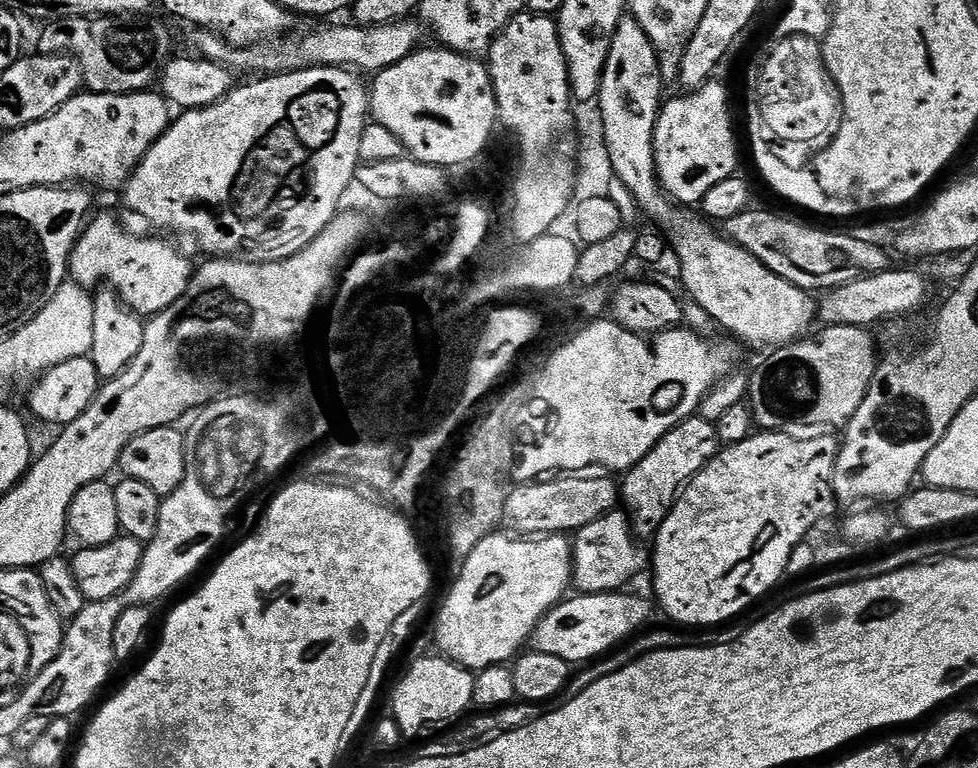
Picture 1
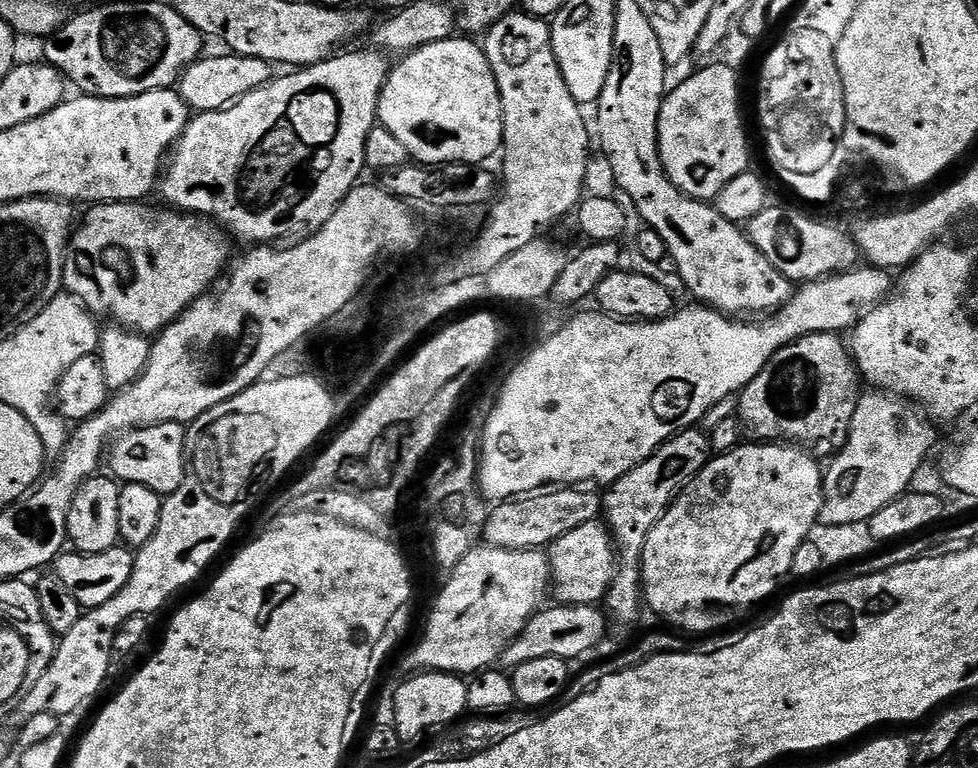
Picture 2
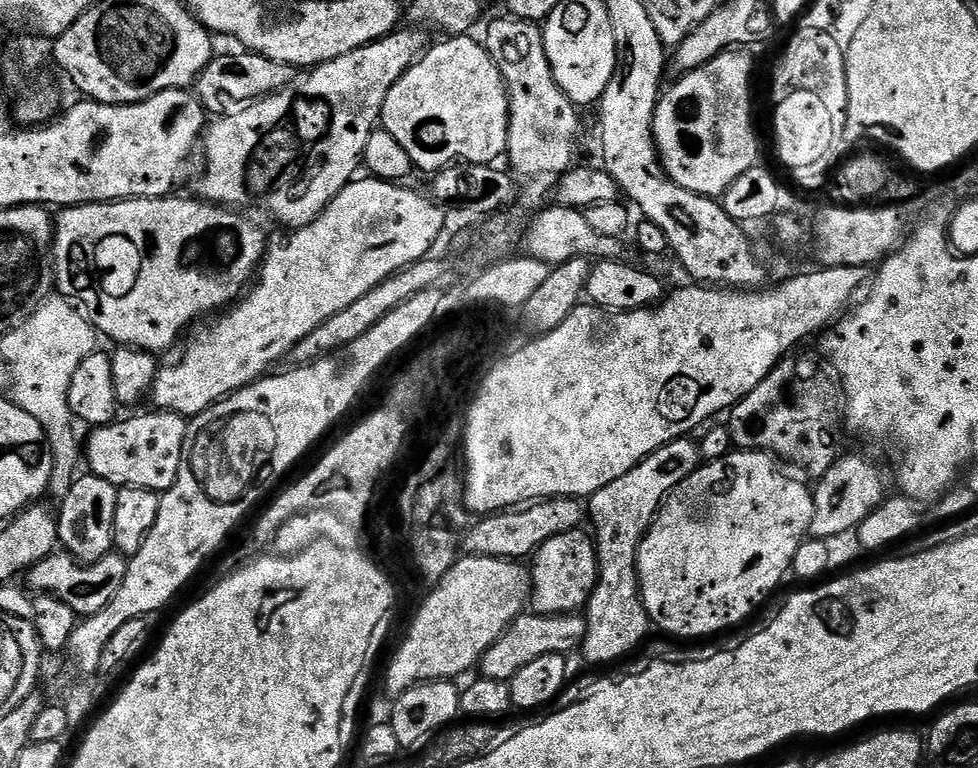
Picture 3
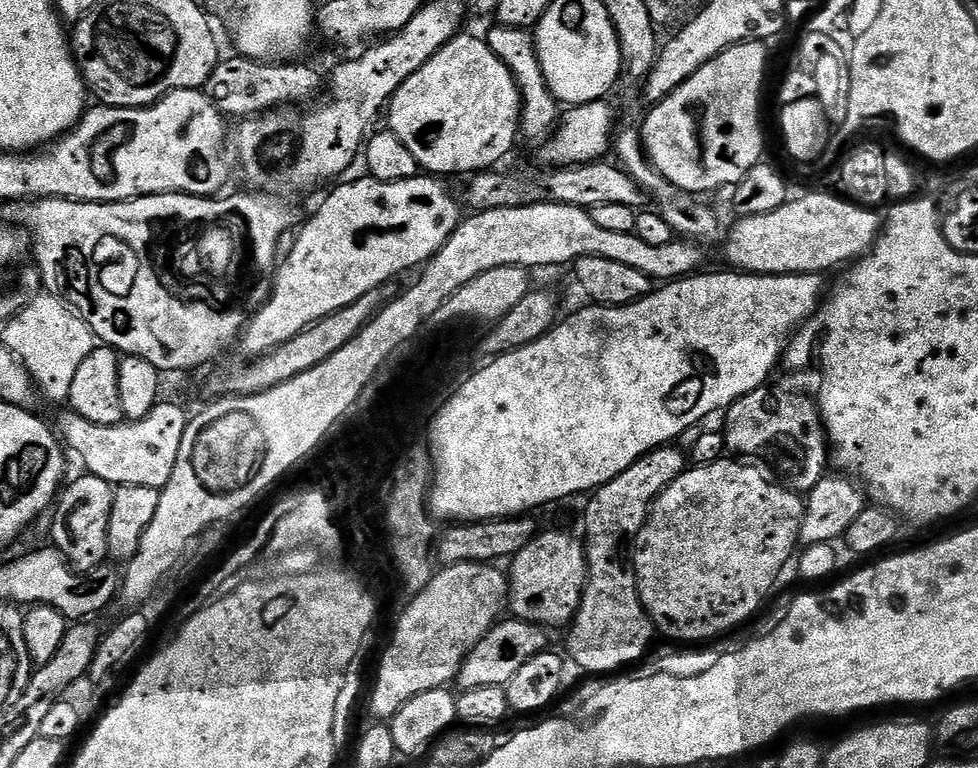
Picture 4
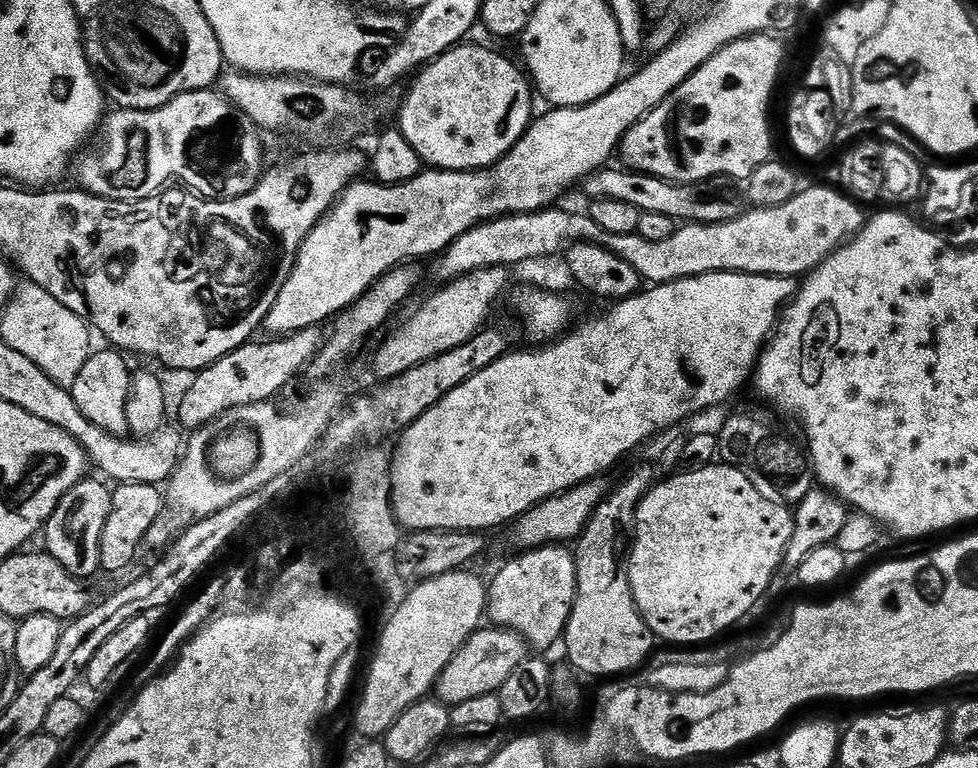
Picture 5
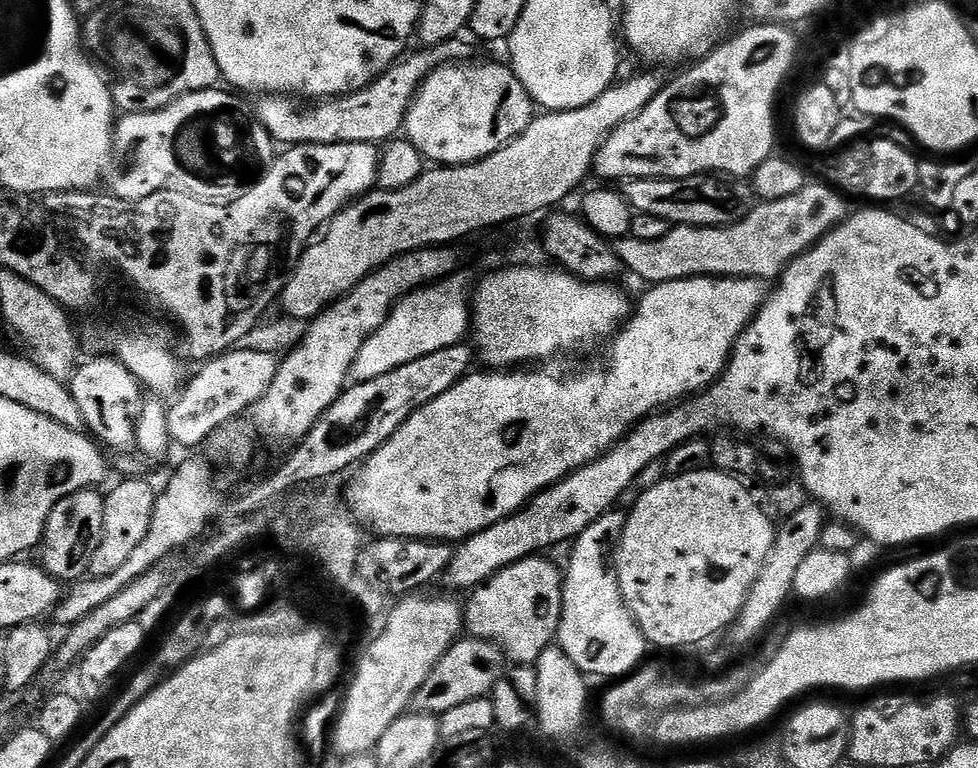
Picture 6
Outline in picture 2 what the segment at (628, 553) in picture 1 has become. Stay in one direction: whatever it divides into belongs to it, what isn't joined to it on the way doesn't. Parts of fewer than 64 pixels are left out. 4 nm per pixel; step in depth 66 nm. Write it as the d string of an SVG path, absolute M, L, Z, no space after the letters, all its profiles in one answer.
M595 519L577 526L575 530L570 530L570 534L562 534L562 538L549 544L546 555L552 566L550 588L554 596L556 592L557 605L596 606L608 595L608 587L618 567L618 549L607 524Z

